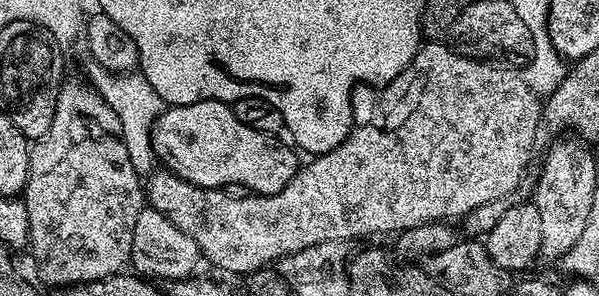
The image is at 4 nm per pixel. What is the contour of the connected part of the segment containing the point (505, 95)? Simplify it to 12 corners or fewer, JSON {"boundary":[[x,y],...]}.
{"boundary":[[447,43],[273,195],[156,168],[145,201],[246,275],[506,198],[540,94]]}

